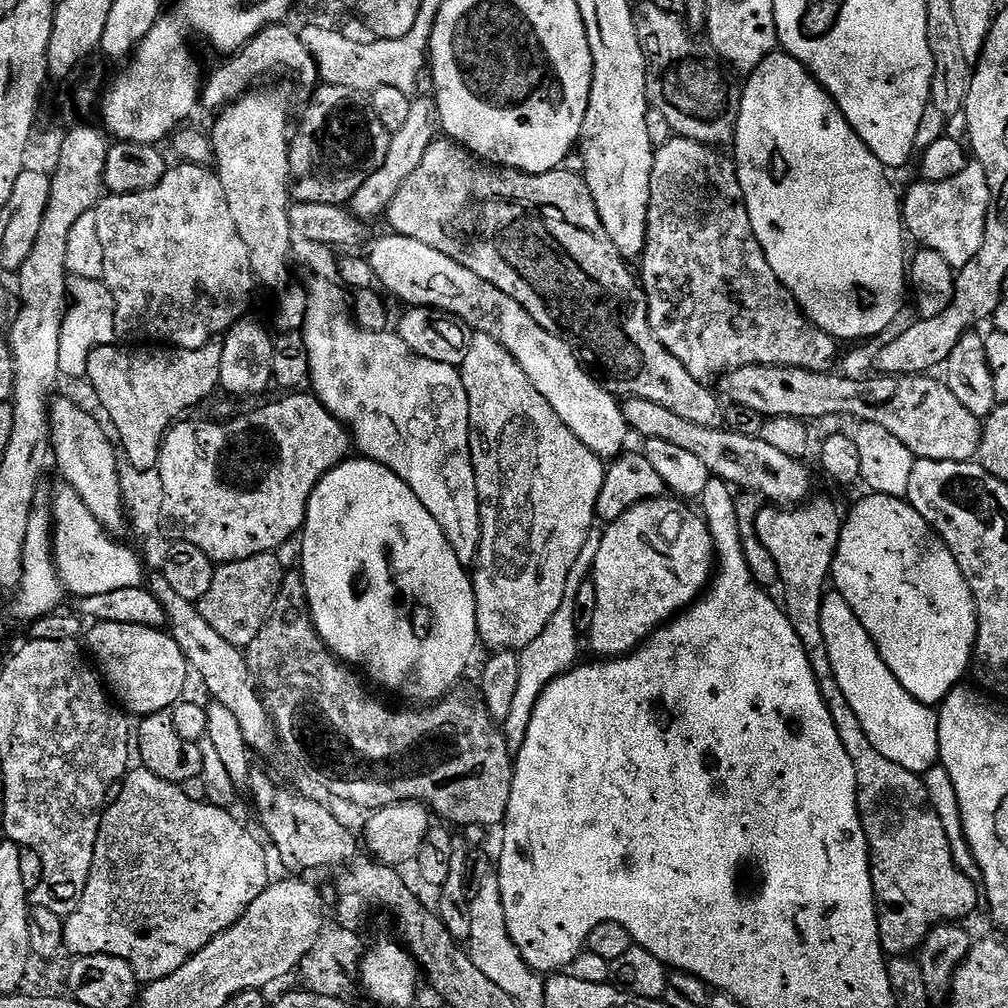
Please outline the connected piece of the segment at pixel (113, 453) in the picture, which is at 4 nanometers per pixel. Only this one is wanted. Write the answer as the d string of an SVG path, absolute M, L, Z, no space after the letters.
M63 398L51 401L48 409L52 427L52 456L54 464L60 467L64 475L63 483L71 486L86 502L90 514L109 534L117 534L126 528L126 513L120 485L121 461L117 449L112 448L109 439L103 434L103 428L86 410L79 409L73 402Z

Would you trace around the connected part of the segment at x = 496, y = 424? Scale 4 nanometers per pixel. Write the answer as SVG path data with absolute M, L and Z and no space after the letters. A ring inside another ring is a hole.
M483 334L473 335L470 354L466 354L466 362L458 365L462 386L466 386L468 391L468 401L470 402L470 450L472 451L472 465L476 475L476 485L478 486L478 498L480 499L480 521L482 522L482 538L480 539L480 552L476 555L474 565L475 571L472 576L472 585L476 595L476 630L481 641L489 644L492 650L519 650L530 646L542 630L550 623L550 618L562 606L562 598L566 594L566 578L570 578L570 570L574 566L578 554L588 541L588 535L593 532L597 523L596 507L598 506L598 494L602 494L602 482L606 464L601 457L595 456L588 447L554 414L554 406L534 390L534 382L526 378L522 366L518 366L516 361L503 346L492 336Z

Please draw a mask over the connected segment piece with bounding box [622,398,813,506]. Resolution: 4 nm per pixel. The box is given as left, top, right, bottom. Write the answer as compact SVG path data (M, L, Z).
M628 398L623 401L622 407L629 429L635 435L637 432L640 438L665 440L674 446L682 446L682 450L690 450L690 454L708 467L713 477L745 493L755 494L776 506L799 506L813 495L812 472L803 464L805 461L778 450L778 446L770 446L770 442L760 439L759 435L728 432L727 427L698 426L698 422L678 418L678 414L666 410L666 406L658 402Z

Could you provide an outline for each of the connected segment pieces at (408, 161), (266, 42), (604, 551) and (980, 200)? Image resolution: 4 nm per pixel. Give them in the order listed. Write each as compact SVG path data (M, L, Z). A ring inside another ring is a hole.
M413 99L412 109L410 110L410 119L407 120L402 130L391 133L392 145L386 154L386 162L362 182L360 189L354 194L350 202L350 211L358 217L359 220L370 222L374 216L383 217L387 213L390 202L394 202L394 194L402 190L406 178L418 170L418 165L422 163L422 158L426 150L430 150L433 140L438 136L438 113L435 103L431 99L419 100Z
M279 23L264 28L239 52L229 55L225 59L228 60L225 64L218 65L209 76L207 73L202 84L203 107L216 108L215 110L227 108L232 101L240 99L245 92L249 91L259 81L256 79L263 72L280 72L285 68L296 76L305 76L306 79L315 81L318 73L310 50L306 50L306 46L295 31L291 32L290 29L284 27L283 23Z
M667 495L656 497L654 500L644 500L640 504L635 504L626 514L619 516L612 524L603 529L598 546L598 554L592 563L593 569L590 573L590 584L596 587L596 609L592 612L592 648L596 651L595 655L600 658L615 658L626 656L639 648L656 629L663 624L680 615L681 612L692 607L701 596L704 595L709 587L710 581L714 576L714 569L717 567L716 543L712 540L712 535L708 529L708 521L704 519L699 511L691 512L687 508L685 501L680 498L671 498Z
M969 162L960 174L942 182L919 182L902 196L902 219L906 232L920 246L934 250L946 258L954 270L965 268L984 244L984 227L992 203L992 192L984 168Z

